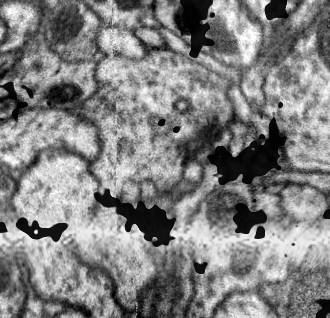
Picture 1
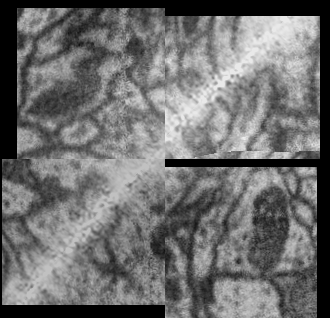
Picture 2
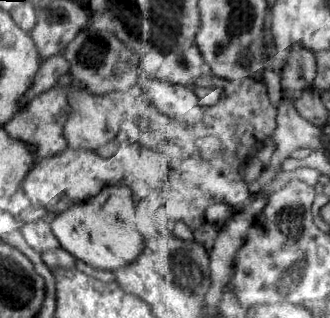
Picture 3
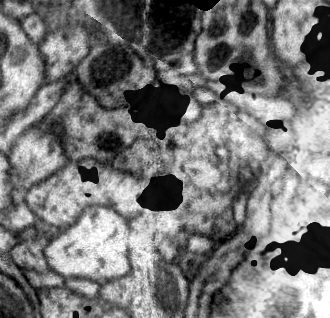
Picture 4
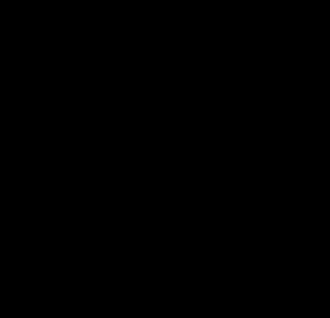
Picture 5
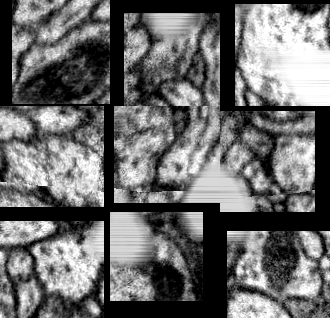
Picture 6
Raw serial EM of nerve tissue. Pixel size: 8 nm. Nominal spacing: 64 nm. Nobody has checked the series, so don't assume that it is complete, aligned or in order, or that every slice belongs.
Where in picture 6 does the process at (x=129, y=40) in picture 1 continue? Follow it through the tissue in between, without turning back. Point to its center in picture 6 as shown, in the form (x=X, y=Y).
(x=183, y=95)

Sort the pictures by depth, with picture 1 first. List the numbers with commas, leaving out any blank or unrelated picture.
1, 4, 3, 2, 6

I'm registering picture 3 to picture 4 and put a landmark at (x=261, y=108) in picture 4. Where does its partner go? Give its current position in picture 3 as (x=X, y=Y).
(x=291, y=90)

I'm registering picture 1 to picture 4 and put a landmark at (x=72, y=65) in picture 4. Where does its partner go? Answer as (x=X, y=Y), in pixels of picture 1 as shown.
(x=36, y=28)

